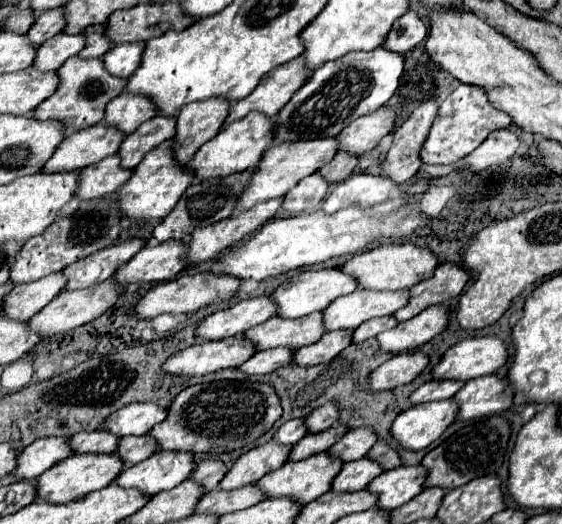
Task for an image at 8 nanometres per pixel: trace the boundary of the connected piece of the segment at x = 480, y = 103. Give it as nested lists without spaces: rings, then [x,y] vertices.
[[[460,83],[458,89],[454,89],[438,107],[438,117],[432,123],[432,129],[428,133],[428,139],[422,147],[422,161],[426,163],[440,163],[450,165],[458,159],[470,155],[494,129],[502,129],[510,125],[510,117],[506,117],[502,111],[494,109],[490,101],[486,101],[486,93],[478,89],[476,85]]]

